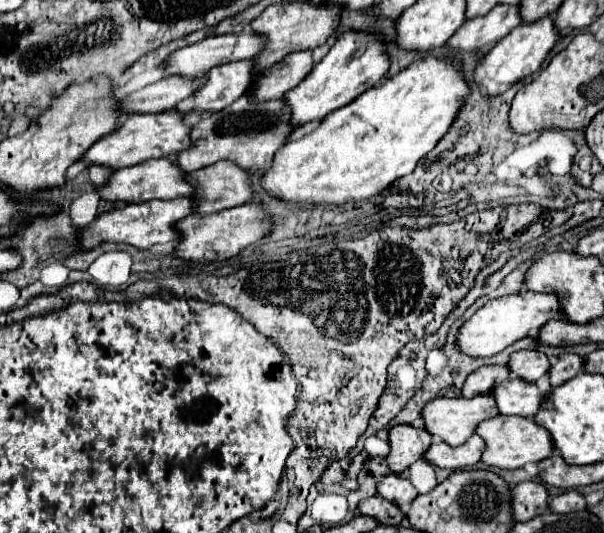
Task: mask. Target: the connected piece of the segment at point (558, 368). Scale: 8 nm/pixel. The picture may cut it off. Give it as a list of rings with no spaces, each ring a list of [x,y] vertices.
[[[572,353],[560,355],[560,361],[556,361],[548,373],[550,385],[552,387],[564,385],[564,381],[570,381],[572,377],[576,377],[582,371],[584,371],[584,359],[580,355],[572,355]]]

